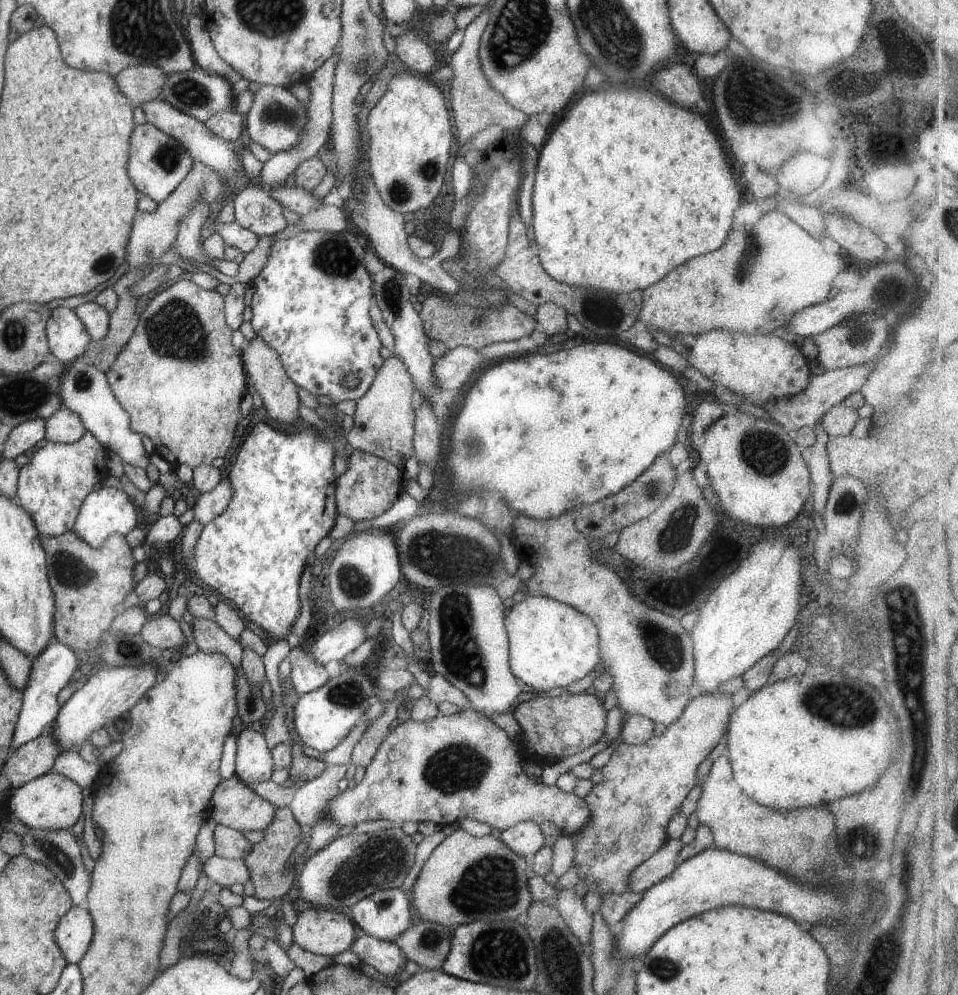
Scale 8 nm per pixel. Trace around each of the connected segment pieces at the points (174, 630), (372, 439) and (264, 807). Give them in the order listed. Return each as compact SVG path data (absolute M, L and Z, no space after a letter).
M168 615L149 617L141 626L138 636L149 647L173 650L176 654L182 652L186 644L178 622Z
M393 354L382 360L372 384L356 401L356 408L352 415L353 427L347 434L350 449L384 459L401 470L405 461L412 456L415 421L415 409L411 406L413 392L410 375L402 363Z
M234 775L222 780L213 790L208 803L208 817L216 825L238 832L263 831L273 819L275 808L260 798Z

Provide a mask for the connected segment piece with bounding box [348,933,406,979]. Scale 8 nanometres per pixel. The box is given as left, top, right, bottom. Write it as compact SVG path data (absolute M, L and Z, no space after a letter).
M358 933L348 950L359 959L360 965L366 964L392 979L406 961L393 941L381 941L364 933Z

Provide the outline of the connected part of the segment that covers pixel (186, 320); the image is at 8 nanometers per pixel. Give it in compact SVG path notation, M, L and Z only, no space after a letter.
M179 280L179 282L171 284L171 286L167 286L165 290L161 290L159 294L155 294L148 302L145 310L137 316L134 332L130 335L127 343L118 351L113 363L103 372L107 385L113 397L119 402L121 409L125 410L128 415L128 424L131 432L139 434L141 437L146 436L149 438L153 443L154 452L168 465L176 468L180 464L184 464L192 470L200 465L209 465L213 459L225 455L233 440L233 432L240 416L238 407L246 393L247 383L241 365L242 361L240 360L241 352L236 352L231 346L230 337L232 331L224 322L223 298L214 289L204 290L198 288L189 280Z

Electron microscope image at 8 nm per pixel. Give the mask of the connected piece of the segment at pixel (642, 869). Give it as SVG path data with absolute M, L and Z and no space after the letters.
M667 839L665 843L650 858L641 862L628 877L627 890L633 893L643 893L653 884L671 875L676 868L676 857L684 844L680 840Z

